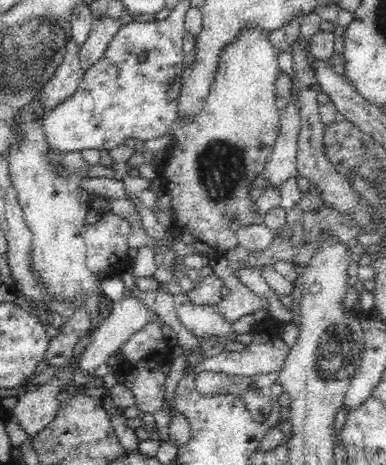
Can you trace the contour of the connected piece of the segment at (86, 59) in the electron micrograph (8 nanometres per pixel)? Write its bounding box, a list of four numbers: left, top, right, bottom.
[79,16,122,73]

